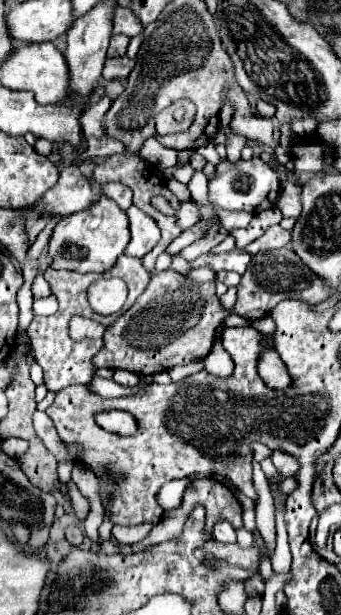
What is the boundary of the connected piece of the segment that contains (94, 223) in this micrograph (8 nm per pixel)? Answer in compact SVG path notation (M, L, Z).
M102 196L88 210L70 214L56 224L48 252L52 256L52 268L104 274L116 264L118 256L124 254L128 242L130 242L128 216L112 200Z

